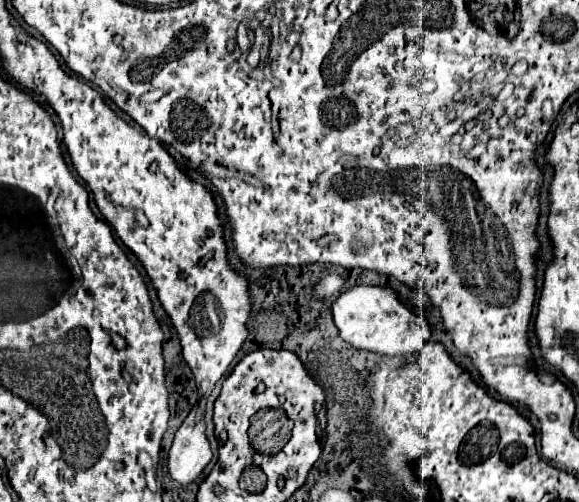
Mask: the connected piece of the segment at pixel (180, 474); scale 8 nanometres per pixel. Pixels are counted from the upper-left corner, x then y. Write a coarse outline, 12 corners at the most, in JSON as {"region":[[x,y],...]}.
{"region":[[200,399],[168,451],[168,473],[192,483],[210,463]]}

